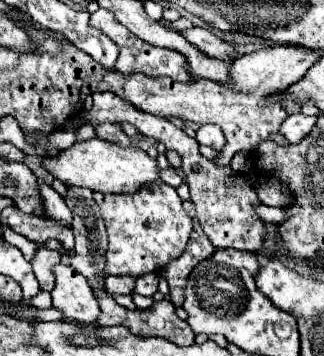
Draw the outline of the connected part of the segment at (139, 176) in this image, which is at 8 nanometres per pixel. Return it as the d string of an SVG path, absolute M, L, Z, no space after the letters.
M98 137L88 139L88 141L76 141L72 147L62 149L56 157L46 157L42 167L64 185L86 187L90 191L100 191L104 195L106 193L136 193L148 181L160 179L160 169L156 165L156 159L150 159L146 151L138 147L124 149L116 143L108 143Z

